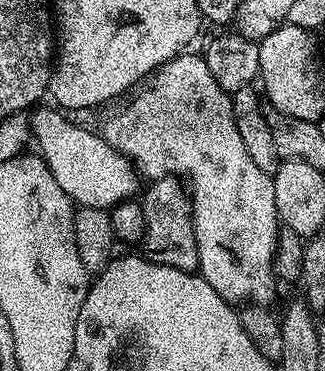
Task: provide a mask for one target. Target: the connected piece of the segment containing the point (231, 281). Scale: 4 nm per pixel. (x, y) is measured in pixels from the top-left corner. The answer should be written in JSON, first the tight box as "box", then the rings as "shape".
{"box":[101,51,281,303],"shape":[[[184,51],[172,61],[160,65],[150,80],[134,94],[136,97],[128,105],[121,106],[104,123],[101,136],[118,153],[128,158],[144,178],[170,175],[189,182],[191,222],[197,243],[195,260],[199,276],[226,301],[267,303],[270,302],[271,288],[275,285],[275,273],[271,270],[271,264],[275,261],[275,244],[279,241],[279,233],[281,234],[277,203],[273,199],[273,177],[272,174],[261,171],[257,163],[249,159],[249,151],[245,151],[245,143],[241,143],[241,135],[237,135],[232,94],[226,93],[217,79],[213,79],[206,60],[200,54],[198,57],[191,52]]]}

